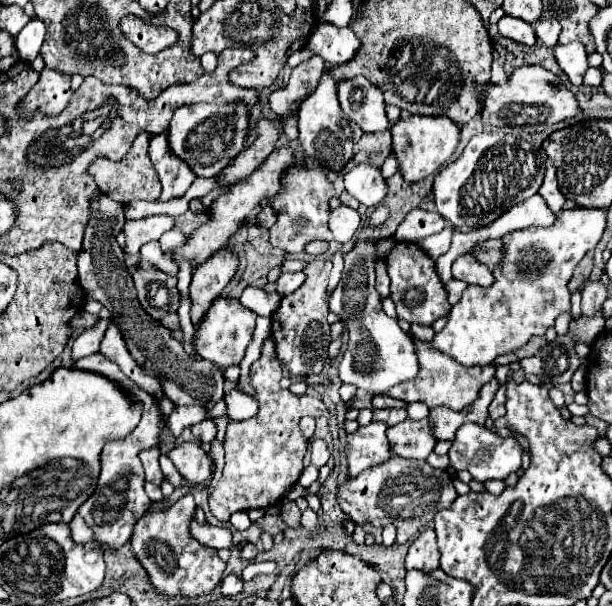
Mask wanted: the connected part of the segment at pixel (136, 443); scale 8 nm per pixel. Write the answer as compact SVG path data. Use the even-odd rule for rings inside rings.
M99 352L77 360L75 368L87 370L87 372L95 372L95 374L101 374L101 376L109 378L133 402L141 402L143 404L143 414L141 414L141 422L137 424L137 428L131 434L127 434L125 438L115 438L115 440L109 440L105 444L105 448L101 452L101 476L99 476L99 484L97 484L95 492L89 496L89 500L79 510L79 514L85 518L85 522L95 530L97 542L101 542L107 548L115 550L115 548L119 548L121 544L125 544L131 538L133 526L151 508L151 500L145 494L145 472L143 472L143 466L141 466L141 460L139 460L139 452L147 450L147 448L153 448L153 446L159 444L159 434L161 434L159 402L157 402L157 398L153 398L151 394L147 394L145 390L141 390L135 382L131 382L119 370L119 366L115 362L107 360Z

